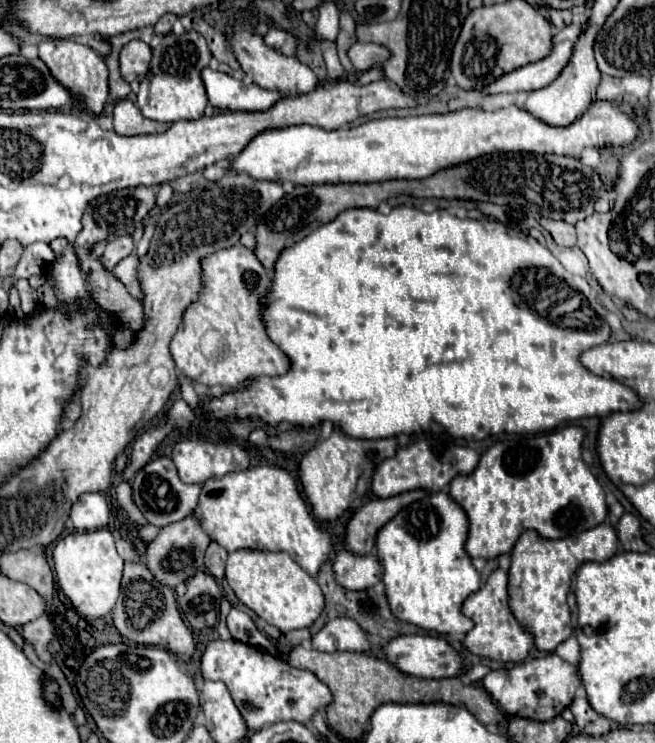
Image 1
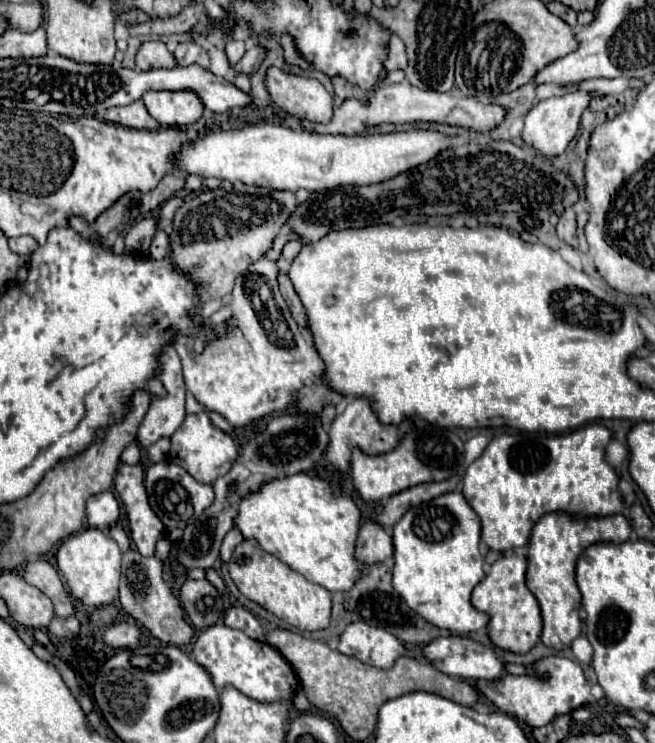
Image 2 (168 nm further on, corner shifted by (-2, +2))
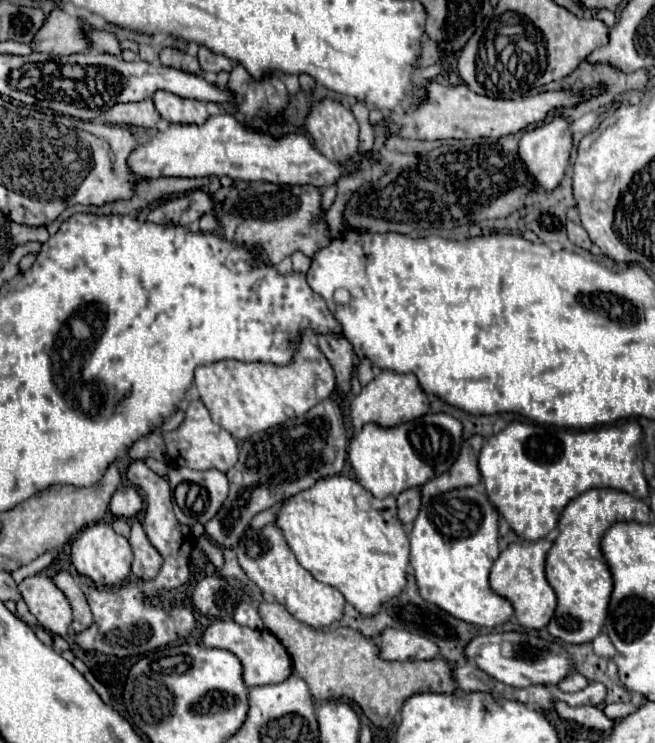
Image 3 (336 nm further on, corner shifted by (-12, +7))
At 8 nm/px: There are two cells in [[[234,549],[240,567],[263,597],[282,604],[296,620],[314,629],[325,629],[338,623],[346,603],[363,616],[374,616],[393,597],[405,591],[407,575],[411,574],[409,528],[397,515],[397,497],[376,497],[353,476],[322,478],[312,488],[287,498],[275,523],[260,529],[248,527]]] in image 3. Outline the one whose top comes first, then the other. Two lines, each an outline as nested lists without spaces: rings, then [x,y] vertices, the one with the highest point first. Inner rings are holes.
[[[330,476],[318,480],[312,488],[298,492],[297,496],[287,498],[280,513],[277,513],[275,524],[283,532],[300,565],[318,582],[340,590],[346,603],[363,616],[374,616],[407,587],[407,575],[411,574],[409,528],[397,515],[397,497],[376,497],[353,476]]]
[[[275,523],[266,524],[260,529],[248,527],[234,549],[240,567],[250,581],[259,588],[263,597],[285,606],[296,620],[310,628],[325,629],[334,626],[342,619],[346,604],[342,592],[329,584],[318,582],[306,568],[300,565],[288,546],[283,532]]]

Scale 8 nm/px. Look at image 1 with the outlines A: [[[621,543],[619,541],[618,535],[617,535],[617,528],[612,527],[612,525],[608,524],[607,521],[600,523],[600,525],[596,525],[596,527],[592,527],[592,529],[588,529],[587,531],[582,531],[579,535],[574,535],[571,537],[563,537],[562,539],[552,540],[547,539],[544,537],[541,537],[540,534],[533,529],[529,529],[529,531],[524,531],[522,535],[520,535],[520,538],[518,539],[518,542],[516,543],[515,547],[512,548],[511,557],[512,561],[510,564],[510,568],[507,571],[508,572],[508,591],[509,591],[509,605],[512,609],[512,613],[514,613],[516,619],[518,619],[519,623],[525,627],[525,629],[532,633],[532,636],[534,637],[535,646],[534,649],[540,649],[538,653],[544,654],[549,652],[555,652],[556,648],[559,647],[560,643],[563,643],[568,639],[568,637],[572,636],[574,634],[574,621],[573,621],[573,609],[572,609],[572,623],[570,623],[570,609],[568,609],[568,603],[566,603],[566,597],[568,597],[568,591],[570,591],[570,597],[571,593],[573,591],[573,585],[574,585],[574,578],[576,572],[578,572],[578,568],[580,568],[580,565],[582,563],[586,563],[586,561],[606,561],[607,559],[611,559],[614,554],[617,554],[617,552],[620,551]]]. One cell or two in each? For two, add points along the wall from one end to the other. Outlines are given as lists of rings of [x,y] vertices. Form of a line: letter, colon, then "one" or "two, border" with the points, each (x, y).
A: one

